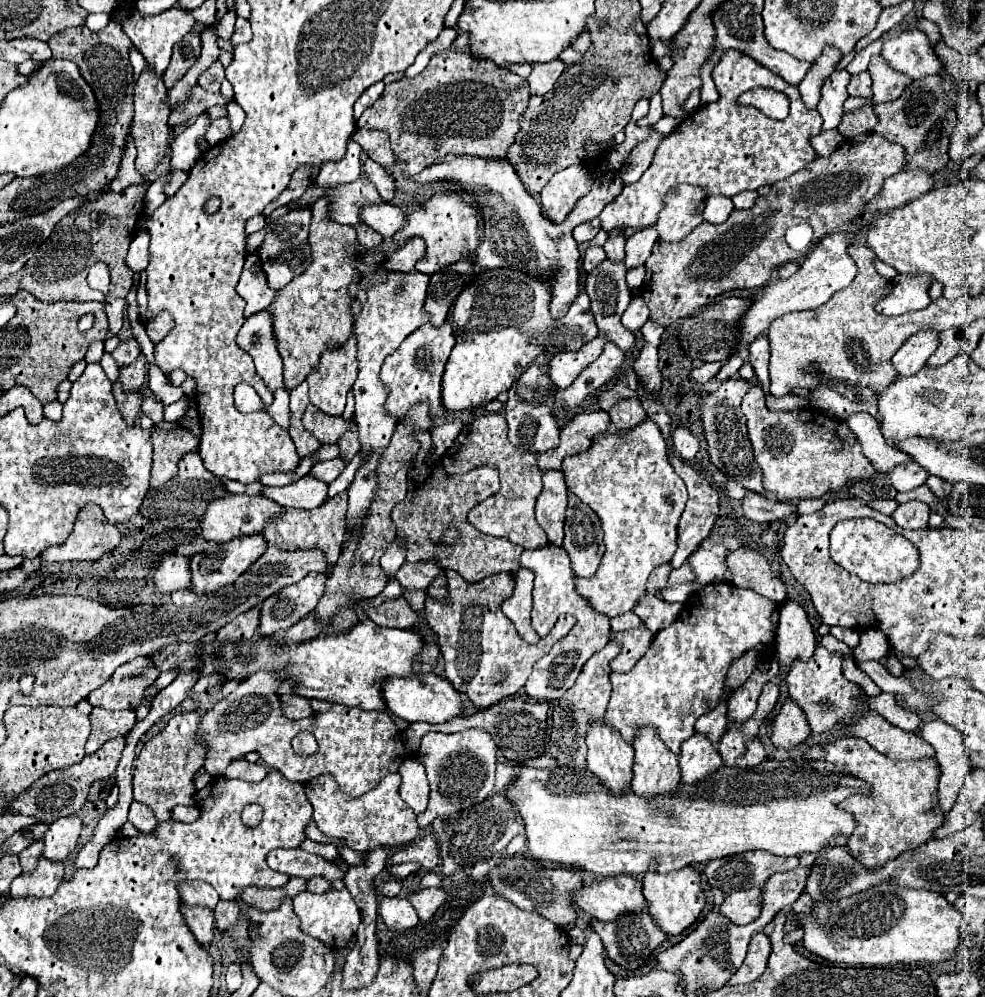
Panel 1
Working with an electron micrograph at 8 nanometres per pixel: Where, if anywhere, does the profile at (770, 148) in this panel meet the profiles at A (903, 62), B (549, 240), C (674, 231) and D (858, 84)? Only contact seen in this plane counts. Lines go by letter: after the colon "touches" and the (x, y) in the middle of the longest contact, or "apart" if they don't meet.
A: apart
B: touches (612, 201)
C: touches (675, 186)
D: apart

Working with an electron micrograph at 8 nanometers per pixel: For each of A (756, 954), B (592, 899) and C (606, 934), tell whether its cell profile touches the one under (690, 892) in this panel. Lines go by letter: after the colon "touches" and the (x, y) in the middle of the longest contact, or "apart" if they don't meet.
A: apart
B: touches (644, 895)
C: touches (657, 925)

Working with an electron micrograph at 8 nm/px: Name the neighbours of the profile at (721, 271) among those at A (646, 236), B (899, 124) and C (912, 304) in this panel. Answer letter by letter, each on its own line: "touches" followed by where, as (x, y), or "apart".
A: touches (651, 252)
B: touches (895, 143)
C: apart

